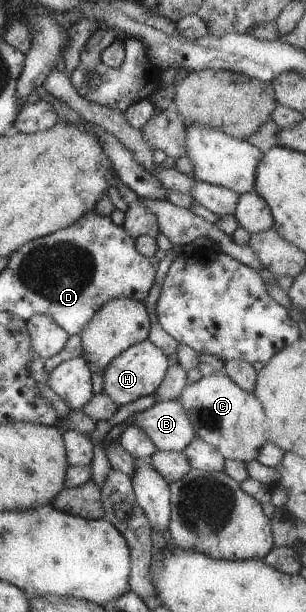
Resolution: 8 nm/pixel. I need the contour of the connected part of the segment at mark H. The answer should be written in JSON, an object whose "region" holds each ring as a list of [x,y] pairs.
{"region":[[[148,339],[134,344],[125,349],[119,356],[116,356],[102,372],[104,378],[102,393],[107,395],[120,408],[142,397],[154,394],[165,378],[169,367],[166,354]]]}

